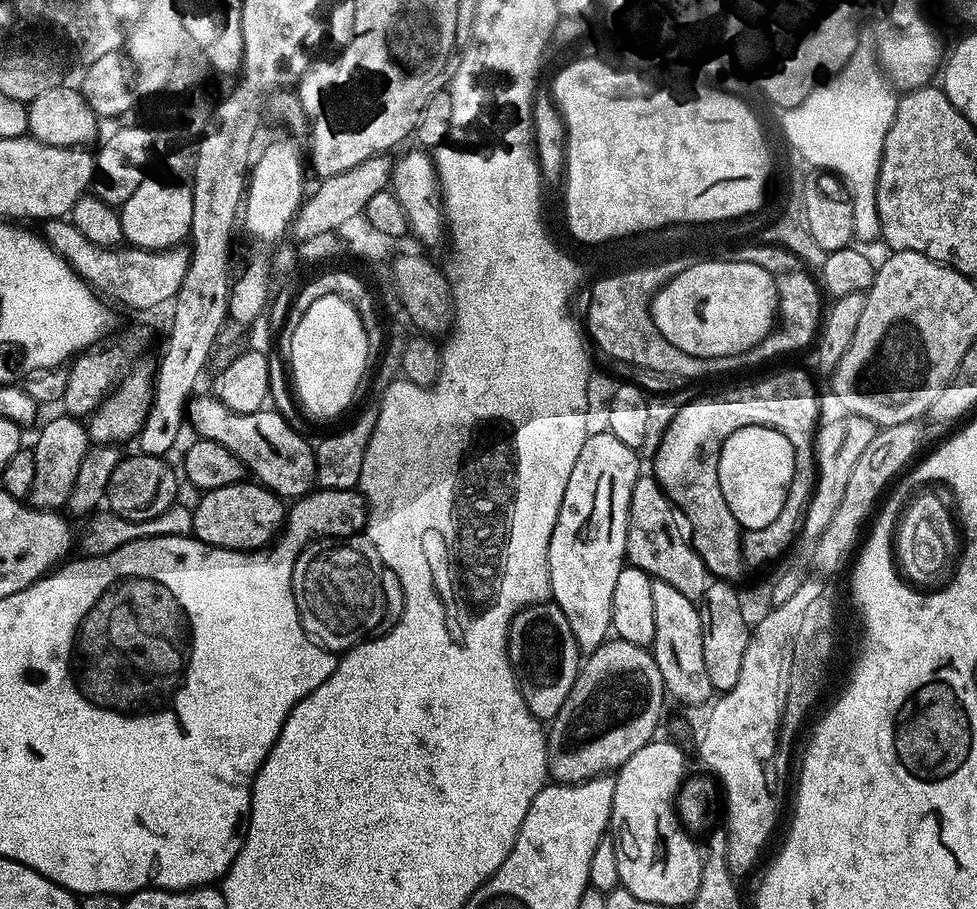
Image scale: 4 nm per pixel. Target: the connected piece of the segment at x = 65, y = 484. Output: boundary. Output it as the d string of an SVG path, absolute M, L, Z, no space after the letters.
M57 414L53 420L46 421L32 448L34 484L26 497L27 503L34 508L63 509L73 489L74 478L78 476L78 466L82 466L89 447L90 437L77 417Z

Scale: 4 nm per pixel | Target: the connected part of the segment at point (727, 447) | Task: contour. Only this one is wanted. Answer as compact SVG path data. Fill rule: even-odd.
M750 424L734 430L730 438L720 451L717 462L718 485L725 496L726 504L730 506L730 513L744 530L761 530L769 526L782 511L782 504L786 500L787 491L792 487L796 478L796 451L790 446L790 438L773 428Z

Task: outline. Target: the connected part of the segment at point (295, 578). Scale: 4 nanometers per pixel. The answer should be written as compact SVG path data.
M367 535L320 538L307 544L292 571L292 593L305 632L329 650L347 650L361 643L369 634L375 633L375 628L384 620L384 576L384 563Z

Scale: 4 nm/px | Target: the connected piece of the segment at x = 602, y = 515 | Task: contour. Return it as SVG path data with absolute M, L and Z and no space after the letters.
M612 432L588 435L574 470L570 470L558 522L554 534L550 534L551 599L566 613L566 622L570 622L574 638L584 650L597 648L613 631L614 582L618 582L618 574L626 566L628 507L634 482L642 472L640 462L637 449L618 442Z

